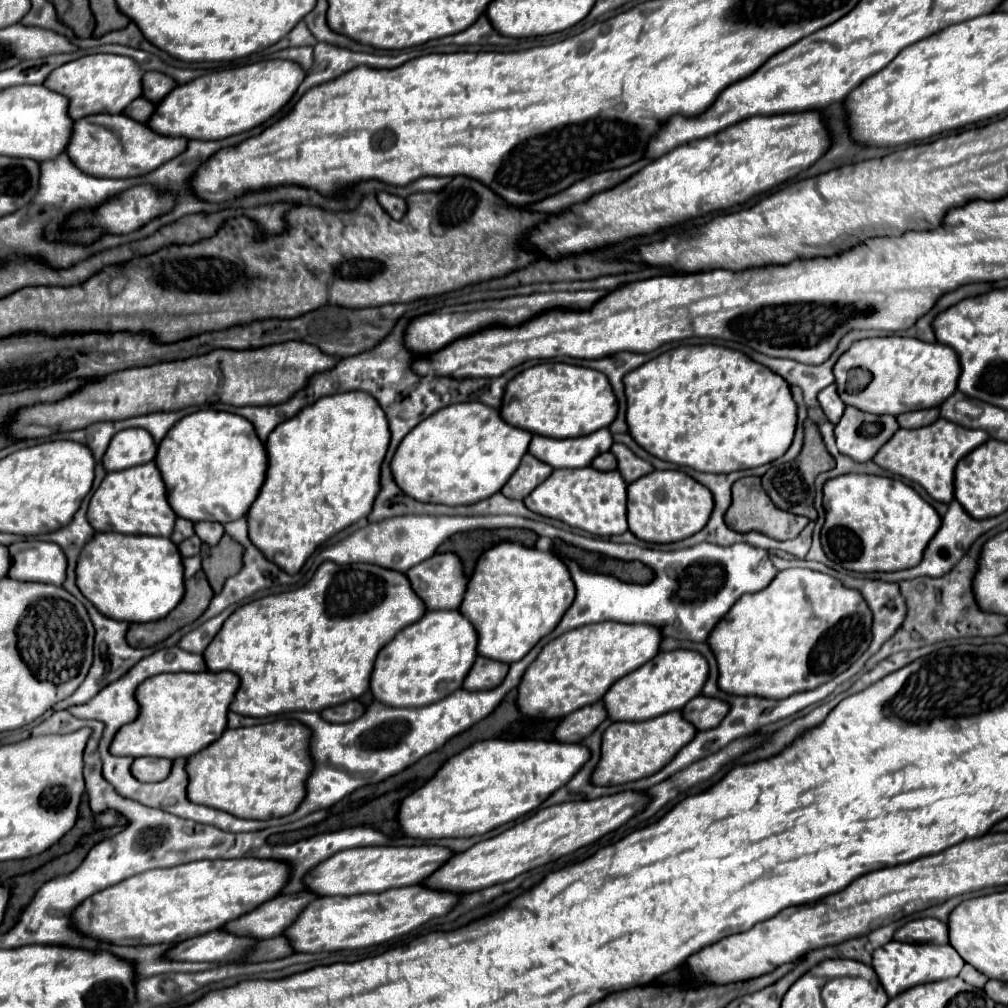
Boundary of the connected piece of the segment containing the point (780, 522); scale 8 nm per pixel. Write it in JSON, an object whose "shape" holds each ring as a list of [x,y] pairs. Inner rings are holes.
{"shape":[[[747,476],[733,484],[733,502],[731,502],[729,510],[725,512],[725,524],[737,532],[757,530],[775,540],[791,540],[801,534],[801,530],[809,524],[809,520],[805,516],[795,516],[795,514],[775,508],[775,504],[771,502],[771,498],[767,496],[767,492],[761,486],[761,478]]]}

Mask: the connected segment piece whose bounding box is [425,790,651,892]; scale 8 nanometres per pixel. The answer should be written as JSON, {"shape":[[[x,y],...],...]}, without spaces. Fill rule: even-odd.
{"shape":[[[617,792],[613,796],[601,796],[593,800],[577,800],[577,802],[563,802],[549,808],[535,812],[531,818],[515,824],[513,828],[501,832],[495,838],[483,840],[471,846],[465,852],[455,854],[445,868],[431,874],[425,884],[443,884],[443,888],[459,888],[459,892],[475,892],[499,882],[513,880],[515,876],[553,862],[565,854],[571,854],[583,846],[589,846],[603,838],[605,834],[621,828],[633,816],[643,812],[651,796],[647,792]]]}

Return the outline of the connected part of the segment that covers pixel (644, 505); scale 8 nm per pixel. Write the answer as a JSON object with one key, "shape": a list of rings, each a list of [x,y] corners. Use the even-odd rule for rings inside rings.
{"shape":[[[655,470],[639,478],[635,484],[629,484],[627,498],[629,530],[637,538],[655,544],[677,542],[687,536],[693,536],[707,524],[713,508],[711,490],[695,482],[689,474],[681,470]]]}

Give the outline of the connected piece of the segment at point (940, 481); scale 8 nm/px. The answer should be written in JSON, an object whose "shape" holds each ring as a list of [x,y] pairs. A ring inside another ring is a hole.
{"shape":[[[939,418],[935,424],[929,424],[927,428],[917,428],[917,430],[901,428],[875,454],[873,462],[893,474],[899,474],[907,480],[921,484],[935,500],[949,504],[953,500],[953,472],[955,472],[957,462],[987,440],[989,440],[989,436],[983,430],[967,430],[959,424]]]}

